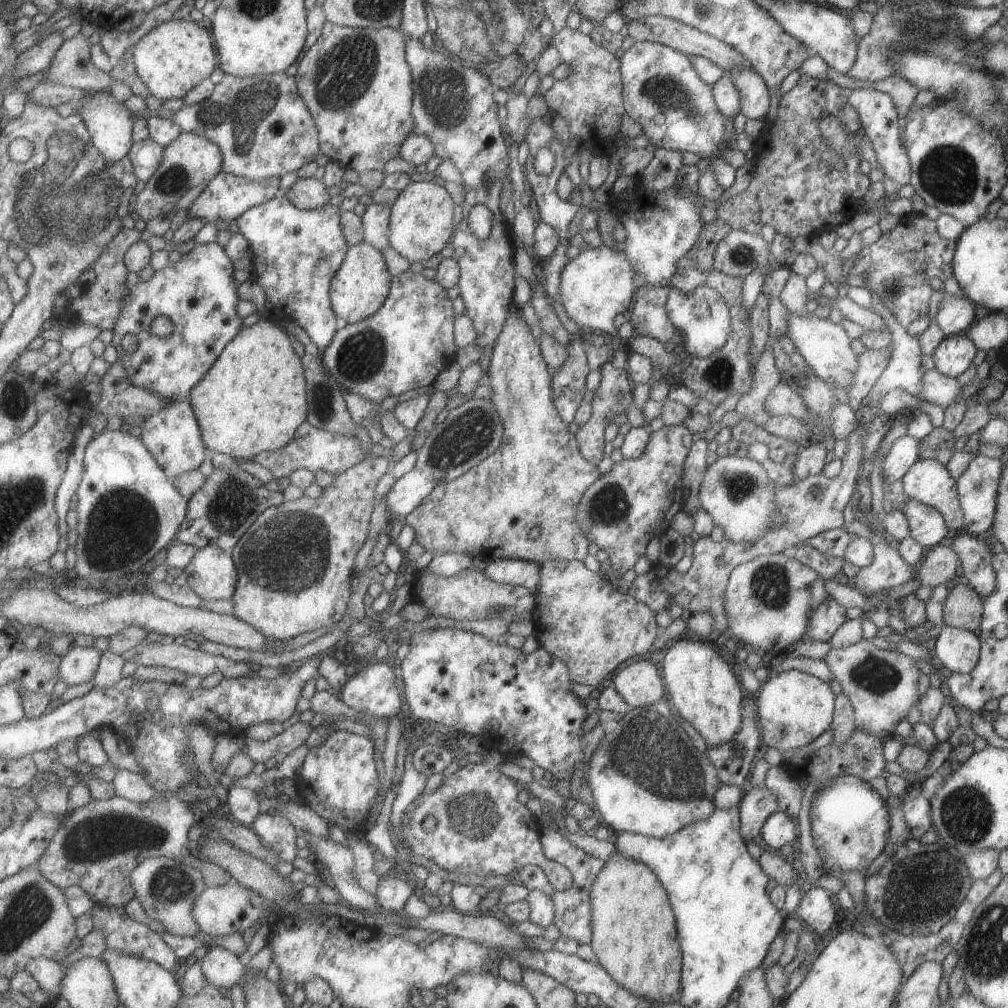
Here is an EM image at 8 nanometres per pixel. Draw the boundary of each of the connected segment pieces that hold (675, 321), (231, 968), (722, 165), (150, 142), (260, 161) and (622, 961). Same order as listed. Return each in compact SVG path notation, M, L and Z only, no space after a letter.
M698 287L692 292L684 293L679 289L669 289L666 298L666 313L669 322L683 334L684 349L698 359L709 356L726 342L730 333L730 316L728 308L716 290Z
M213 947L199 960L206 974L208 983L223 990L239 985L248 972L248 965L241 962L235 952L223 947Z
M635 41L620 58L626 114L640 124L649 144L656 149L693 152L709 158L715 182L723 190L731 186L735 169L725 160L728 151L723 132L726 117L716 107L712 86L703 82L686 54L649 41Z
M151 136L141 142L135 142L128 154L136 168L139 181L147 184L150 178L157 172L164 159L165 147L153 140Z
M286 71L252 77L225 75L216 85L209 100L184 106L174 113L171 120L180 124L184 131L196 132L217 143L224 152L223 170L249 180L260 181L271 177L282 179L286 174L297 172L305 164L317 160L322 153L320 129L315 117L312 116L304 96L301 96L296 77L289 76Z
M615 851L596 876L589 893L592 905L590 947L597 963L618 985L657 1005L679 1003L682 954L674 912L657 877L641 861Z

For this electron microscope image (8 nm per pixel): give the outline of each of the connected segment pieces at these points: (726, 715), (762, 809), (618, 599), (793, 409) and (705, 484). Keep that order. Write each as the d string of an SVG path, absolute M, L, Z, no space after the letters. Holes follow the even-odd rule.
M676 638L665 651L663 658L664 687L670 704L675 708L677 716L683 718L699 732L706 746L717 747L729 740L741 722L740 708L744 690L739 677L733 673L732 665L728 665L717 652L715 643L710 640L691 640Z
M751 787L738 802L740 810L739 834L742 841L759 842L763 823L777 811L776 798L772 792L763 788Z
M513 304L512 311L509 313L507 323L504 324L504 330L501 331L500 338L496 342L494 353L492 354L490 371L488 372L488 380L486 383L491 387L493 395L491 400L495 403L497 410L502 416L505 423L505 438L504 443L499 447L499 450L488 456L483 462L477 464L468 473L452 480L438 484L431 495L416 508L411 511L404 519L405 524L411 525L416 530L416 540L425 550L433 555L442 555L445 553L467 553L473 555L475 560L483 560L488 562L493 559L518 558L537 561L542 566L542 579L538 593L536 594L536 607L534 608L532 622L534 625L534 634L540 642L540 645L545 647L550 653L564 660L570 668L571 678L577 684L585 684L587 686L599 686L599 682L623 660L631 658L631 656L641 656L644 652L650 651L652 642L655 640L657 626L655 624L654 612L646 606L646 604L635 600L631 595L621 594L613 589L609 584L609 580L604 576L600 576L593 571L589 571L582 563L587 555L588 540L584 537L584 533L580 530L577 524L577 511L583 492L599 478L600 474L597 471L596 465L585 460L584 456L578 450L576 434L571 434L567 423L561 418L560 412L557 410L555 402L555 392L552 385L552 371L548 362L542 353L542 348L538 338L533 336L533 332L529 329L529 324L522 317L521 308ZM539 526L541 535L533 540L531 538L531 530Z
M781 380L768 392L763 406L769 415L790 416L802 419L806 412L803 399L793 385Z
M726 455L706 468L700 482L701 508L711 517L712 523L723 531L723 538L733 543L756 541L770 529L778 508L774 505L774 482L761 463L747 456Z

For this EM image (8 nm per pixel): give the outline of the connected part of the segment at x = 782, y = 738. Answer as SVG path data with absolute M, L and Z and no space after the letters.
M795 669L769 676L766 682L760 684L756 693L760 742L782 753L809 745L819 734L830 728L835 697L826 681Z

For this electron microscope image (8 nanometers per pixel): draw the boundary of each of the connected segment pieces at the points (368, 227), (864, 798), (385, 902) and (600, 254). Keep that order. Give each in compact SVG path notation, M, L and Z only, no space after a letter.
M372 203L363 214L363 240L384 251L390 244L392 206Z
M856 776L835 777L825 788L815 791L810 802L808 816L810 818L810 834L818 856L823 862L823 872L829 873L834 869L842 872L859 871L864 873L873 859L882 851L888 839L890 824L886 802L867 781Z
M403 870L394 878L380 879L380 884L376 890L379 903L385 910L389 912L403 912L413 888L410 888L409 882L405 880L405 870Z
M620 245L589 247L571 259L562 272L562 300L567 315L580 331L606 333L616 337L613 318L627 310L635 297L635 270Z

